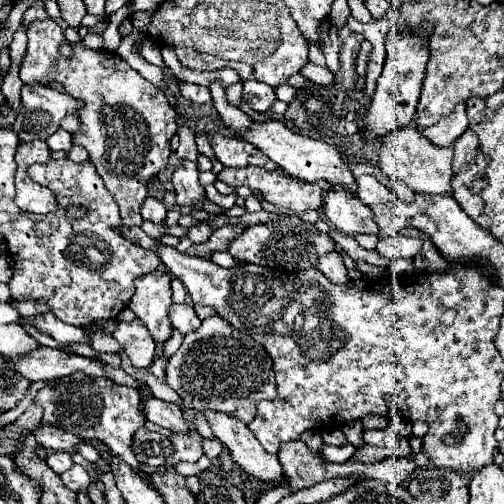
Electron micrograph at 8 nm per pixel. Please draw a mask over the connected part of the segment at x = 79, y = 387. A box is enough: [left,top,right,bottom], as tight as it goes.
[34,372,150,486]

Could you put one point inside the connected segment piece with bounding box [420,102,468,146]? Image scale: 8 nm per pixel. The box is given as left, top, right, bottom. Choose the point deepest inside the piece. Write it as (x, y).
(444, 133)

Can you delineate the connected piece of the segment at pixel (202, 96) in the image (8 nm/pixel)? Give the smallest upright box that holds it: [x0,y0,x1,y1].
[178,82,212,104]

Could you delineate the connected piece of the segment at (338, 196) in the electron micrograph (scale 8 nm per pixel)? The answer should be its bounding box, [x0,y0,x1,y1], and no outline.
[324,192,378,234]

